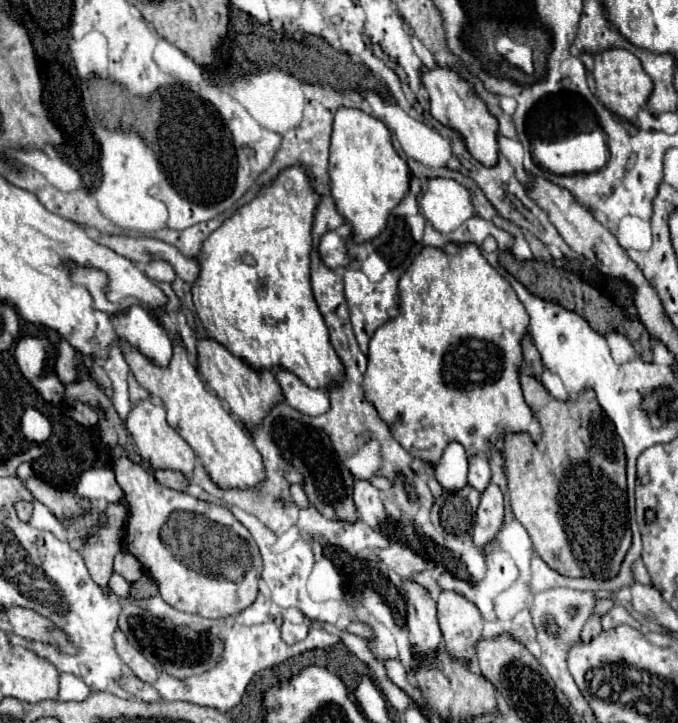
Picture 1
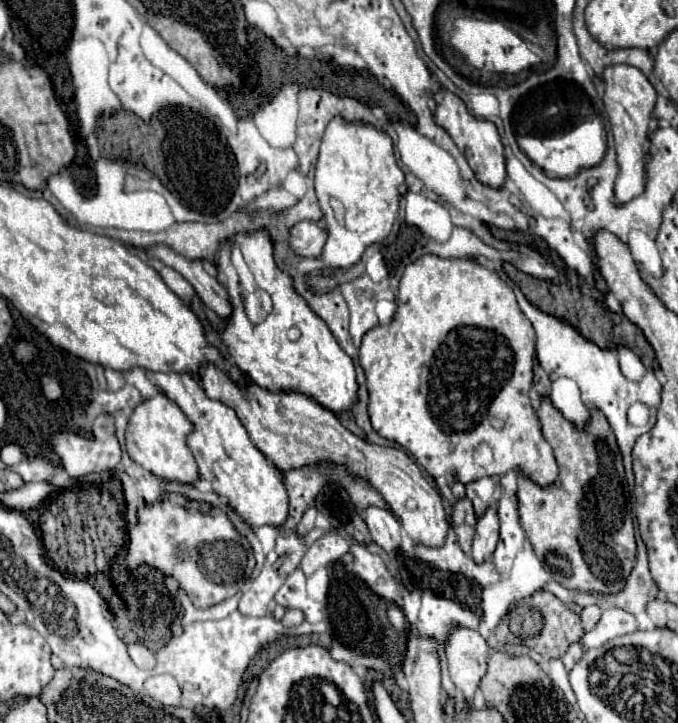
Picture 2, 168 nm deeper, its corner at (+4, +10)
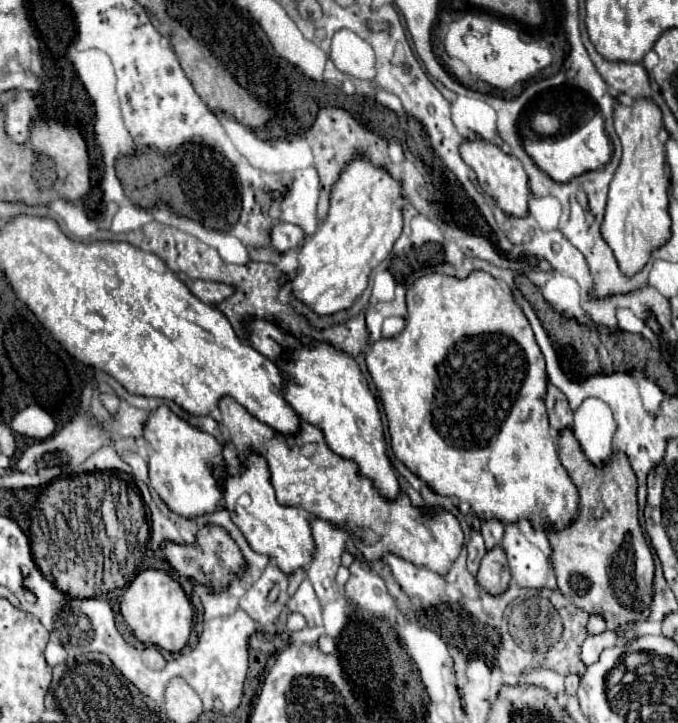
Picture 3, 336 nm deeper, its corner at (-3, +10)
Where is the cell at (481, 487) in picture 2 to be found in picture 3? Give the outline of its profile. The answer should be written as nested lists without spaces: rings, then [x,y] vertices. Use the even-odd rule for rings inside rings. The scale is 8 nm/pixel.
[[[483,520],[481,522],[481,534],[485,538],[485,546],[487,550],[495,548],[501,544],[501,538],[503,538],[503,526],[499,520]]]

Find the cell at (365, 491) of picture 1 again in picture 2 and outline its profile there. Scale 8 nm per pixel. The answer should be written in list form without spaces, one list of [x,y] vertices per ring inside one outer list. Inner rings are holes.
[[[368,506],[364,510],[364,522],[370,530],[372,540],[380,544],[386,552],[400,550],[400,524],[388,510]]]

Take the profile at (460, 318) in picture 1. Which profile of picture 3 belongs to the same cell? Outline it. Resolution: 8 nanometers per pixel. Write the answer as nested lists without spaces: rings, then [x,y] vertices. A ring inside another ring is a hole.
[[[439,272],[427,274],[419,278],[409,290],[407,290],[407,326],[397,338],[383,338],[371,344],[367,352],[367,370],[371,374],[373,384],[377,386],[377,394],[383,402],[383,410],[389,422],[389,434],[391,434],[391,448],[415,476],[419,476],[433,492],[457,498],[459,502],[467,502],[471,510],[481,520],[499,520],[503,524],[517,524],[519,520],[529,520],[531,524],[539,524],[543,532],[549,530],[563,530],[571,526],[571,522],[577,518],[577,506],[579,506],[579,494],[575,484],[571,482],[567,470],[559,462],[557,456],[557,442],[551,434],[551,426],[547,420],[545,410],[545,394],[547,394],[547,374],[545,374],[545,360],[543,354],[535,342],[533,330],[523,314],[523,310],[515,304],[511,290],[497,278],[485,272],[473,272],[469,278],[459,280],[453,276],[445,276]]]

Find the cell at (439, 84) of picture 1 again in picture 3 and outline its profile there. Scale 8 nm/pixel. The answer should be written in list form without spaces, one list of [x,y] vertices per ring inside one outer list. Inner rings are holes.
[[[487,140],[465,142],[461,146],[461,156],[465,164],[475,170],[479,186],[495,202],[497,208],[501,208],[507,216],[513,216],[513,218],[525,218],[529,214],[529,206],[527,206],[529,194],[531,194],[529,180],[527,180],[527,172],[523,170],[523,164],[515,156],[503,154],[499,146]]]

